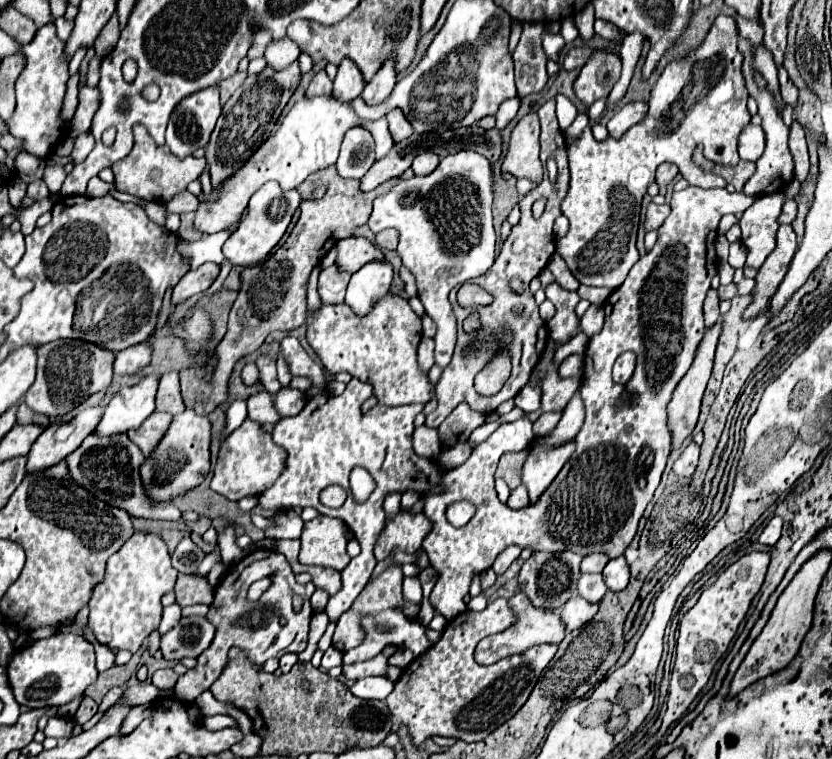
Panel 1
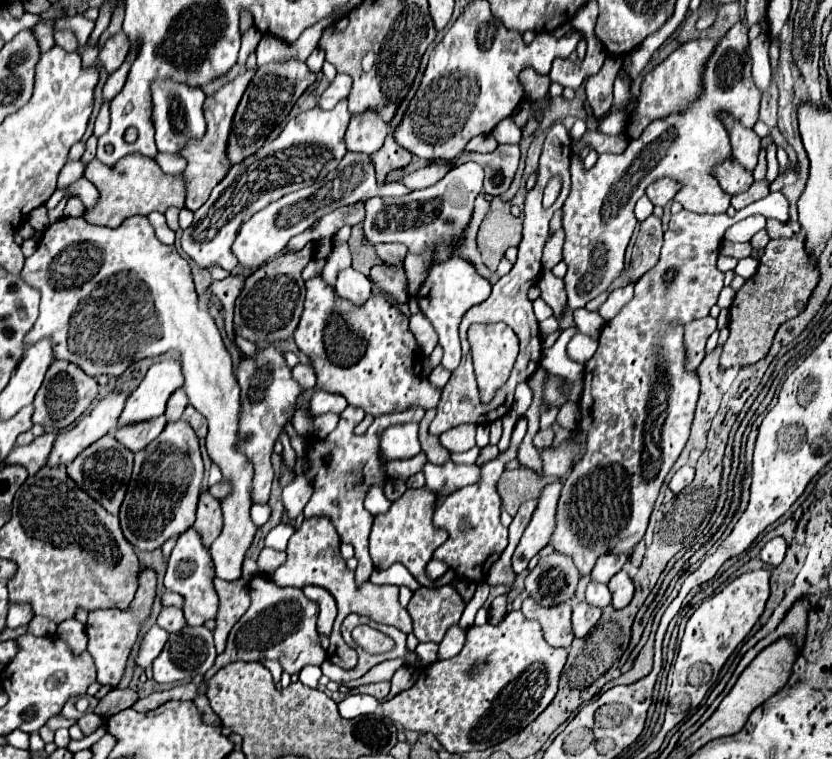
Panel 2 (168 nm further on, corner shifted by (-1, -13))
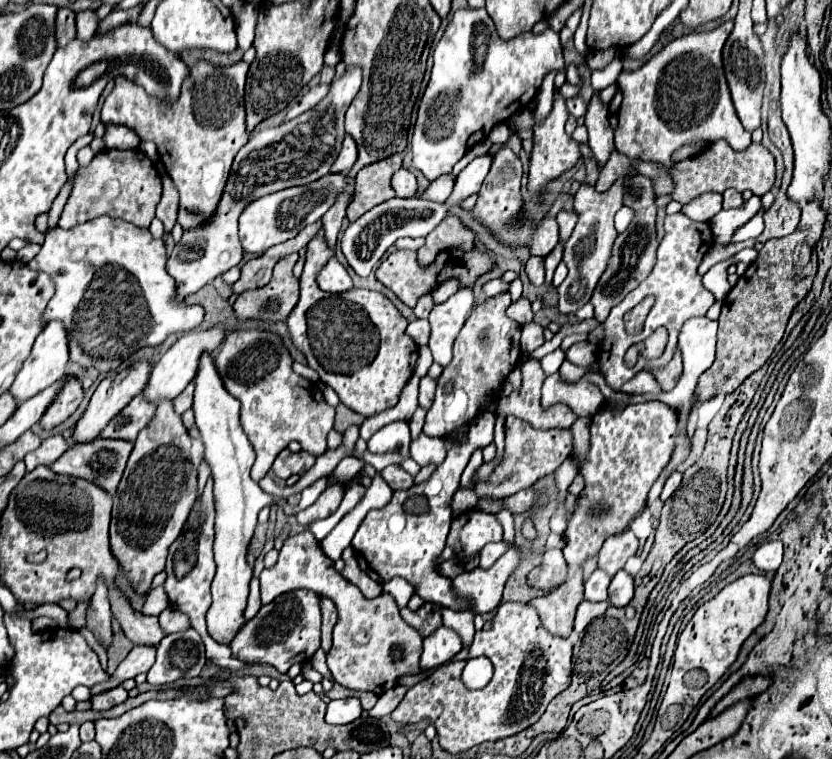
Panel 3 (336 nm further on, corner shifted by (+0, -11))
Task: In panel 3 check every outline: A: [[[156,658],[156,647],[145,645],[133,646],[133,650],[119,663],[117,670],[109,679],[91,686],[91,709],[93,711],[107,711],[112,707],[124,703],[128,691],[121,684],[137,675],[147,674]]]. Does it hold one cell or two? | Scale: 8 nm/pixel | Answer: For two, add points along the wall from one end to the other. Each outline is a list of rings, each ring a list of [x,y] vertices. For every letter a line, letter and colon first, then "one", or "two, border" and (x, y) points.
A: two, border (120, 686), (117, 685), (107, 691), (98, 691), (93, 694)

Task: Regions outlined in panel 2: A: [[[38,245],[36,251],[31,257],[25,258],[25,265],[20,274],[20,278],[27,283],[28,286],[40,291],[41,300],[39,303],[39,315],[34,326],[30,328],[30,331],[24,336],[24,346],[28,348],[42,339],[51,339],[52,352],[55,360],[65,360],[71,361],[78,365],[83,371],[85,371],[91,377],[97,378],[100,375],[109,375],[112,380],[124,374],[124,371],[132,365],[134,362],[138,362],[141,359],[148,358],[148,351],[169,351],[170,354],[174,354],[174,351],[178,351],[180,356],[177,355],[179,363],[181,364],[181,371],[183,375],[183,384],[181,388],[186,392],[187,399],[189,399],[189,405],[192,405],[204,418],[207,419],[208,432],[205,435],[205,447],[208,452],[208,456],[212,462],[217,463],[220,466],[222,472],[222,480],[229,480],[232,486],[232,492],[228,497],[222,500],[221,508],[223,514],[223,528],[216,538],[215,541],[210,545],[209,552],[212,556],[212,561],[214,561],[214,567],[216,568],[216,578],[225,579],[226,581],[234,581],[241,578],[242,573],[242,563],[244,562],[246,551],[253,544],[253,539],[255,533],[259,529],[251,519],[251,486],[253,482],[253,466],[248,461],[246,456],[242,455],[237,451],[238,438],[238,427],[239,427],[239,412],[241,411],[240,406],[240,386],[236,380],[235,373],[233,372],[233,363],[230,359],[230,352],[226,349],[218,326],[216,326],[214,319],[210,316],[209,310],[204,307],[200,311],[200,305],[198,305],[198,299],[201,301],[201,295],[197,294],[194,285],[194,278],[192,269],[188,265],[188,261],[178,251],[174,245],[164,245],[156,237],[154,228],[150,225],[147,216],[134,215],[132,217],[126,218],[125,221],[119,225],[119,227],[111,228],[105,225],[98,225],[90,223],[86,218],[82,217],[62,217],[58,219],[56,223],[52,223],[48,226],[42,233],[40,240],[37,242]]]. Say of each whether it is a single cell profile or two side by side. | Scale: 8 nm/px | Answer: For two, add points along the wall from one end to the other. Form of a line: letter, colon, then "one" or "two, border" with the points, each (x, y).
A: one

